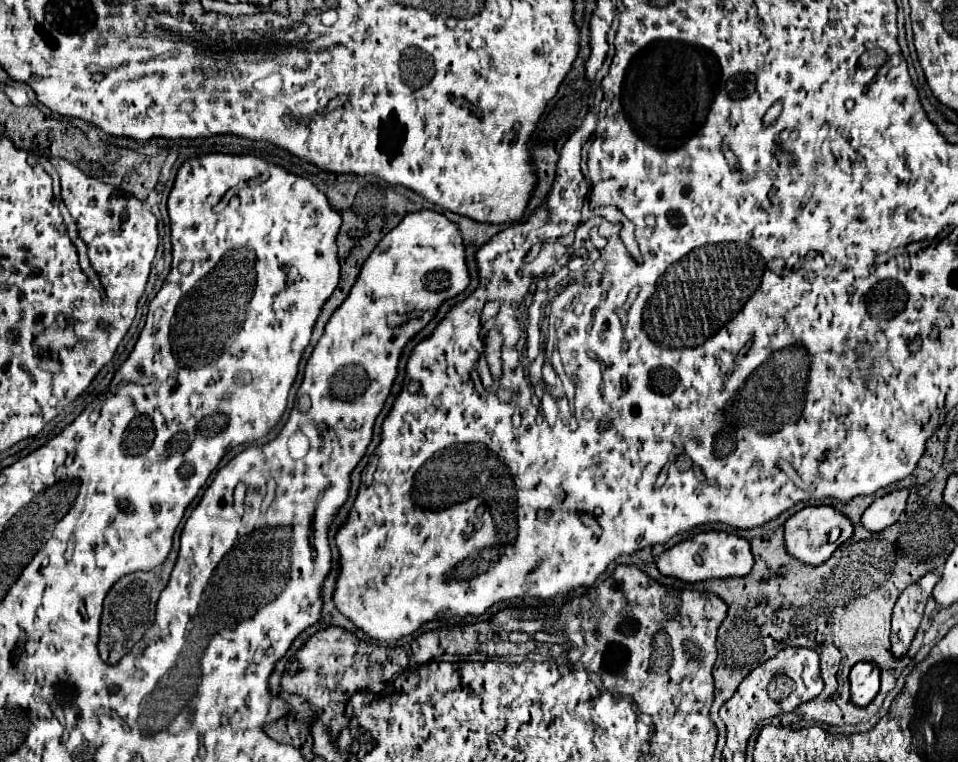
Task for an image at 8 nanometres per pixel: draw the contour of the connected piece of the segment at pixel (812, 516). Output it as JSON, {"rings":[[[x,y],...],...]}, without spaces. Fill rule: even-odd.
{"rings":[[[807,506],[787,520],[787,524],[785,524],[785,544],[787,544],[787,552],[791,552],[801,562],[823,564],[835,552],[837,546],[841,546],[847,538],[853,536],[853,532],[855,532],[855,528],[853,528],[851,520],[845,514],[841,514],[839,510],[835,510],[833,506]],[[831,528],[841,530],[841,536],[835,544],[829,542]]]}

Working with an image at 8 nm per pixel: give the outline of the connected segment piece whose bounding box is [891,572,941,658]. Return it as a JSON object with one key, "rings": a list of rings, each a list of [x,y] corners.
{"rings":[[[927,572],[915,584],[907,586],[897,598],[893,606],[893,620],[891,620],[891,648],[897,658],[909,650],[913,636],[921,624],[925,604],[939,578],[941,576],[937,572]]]}

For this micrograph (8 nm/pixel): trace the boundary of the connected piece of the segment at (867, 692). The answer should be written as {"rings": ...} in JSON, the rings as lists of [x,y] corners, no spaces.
{"rings":[[[857,662],[849,672],[849,682],[855,706],[867,706],[879,692],[879,668],[873,662]]]}

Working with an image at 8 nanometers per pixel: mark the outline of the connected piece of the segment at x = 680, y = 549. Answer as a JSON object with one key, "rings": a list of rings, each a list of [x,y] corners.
{"rings":[[[703,532],[693,536],[691,540],[683,540],[673,548],[665,550],[657,558],[657,568],[665,576],[675,576],[685,582],[699,582],[709,578],[727,578],[727,576],[745,576],[753,568],[753,554],[749,542],[735,534],[719,532]]]}

